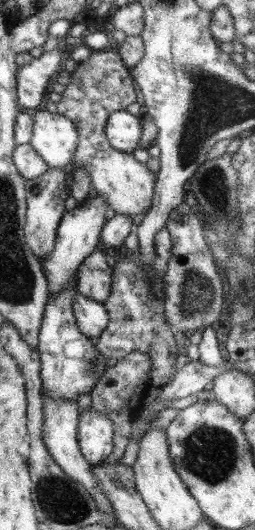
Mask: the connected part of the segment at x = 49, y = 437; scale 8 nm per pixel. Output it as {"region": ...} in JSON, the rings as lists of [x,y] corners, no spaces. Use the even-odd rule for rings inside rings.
{"region":[[[44,396],[42,399],[42,430],[41,439],[49,452],[49,455],[54,459],[54,462],[70,477],[70,480],[78,483],[86,490],[88,496],[94,500],[97,509],[105,513],[112,513],[110,503],[106,501],[106,497],[102,495],[102,491],[96,487],[93,474],[89,471],[88,464],[84,457],[80,454],[76,428],[78,426],[77,406],[75,402],[67,401],[66,399],[53,399],[52,397]]]}

